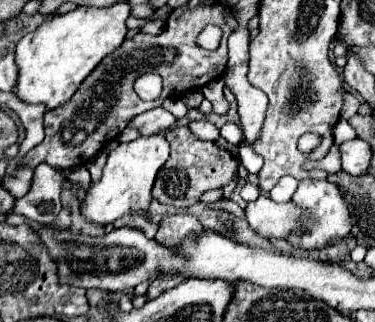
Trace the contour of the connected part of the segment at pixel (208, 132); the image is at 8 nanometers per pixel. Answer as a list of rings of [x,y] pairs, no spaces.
[[[200,120],[200,122],[190,122],[190,126],[188,126],[198,138],[202,138],[202,140],[216,140],[218,136],[220,136],[220,132],[218,132],[218,128],[214,126],[214,124],[210,124],[210,122],[206,122],[206,120]]]

